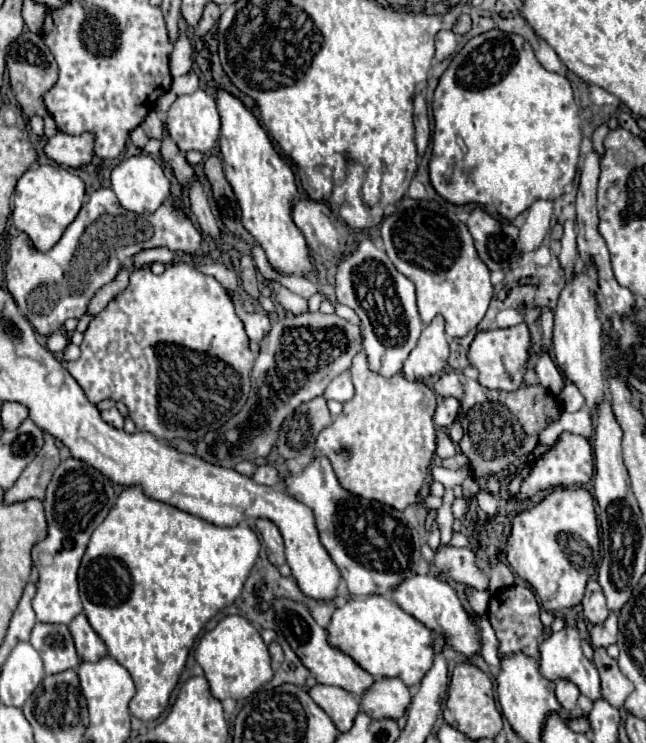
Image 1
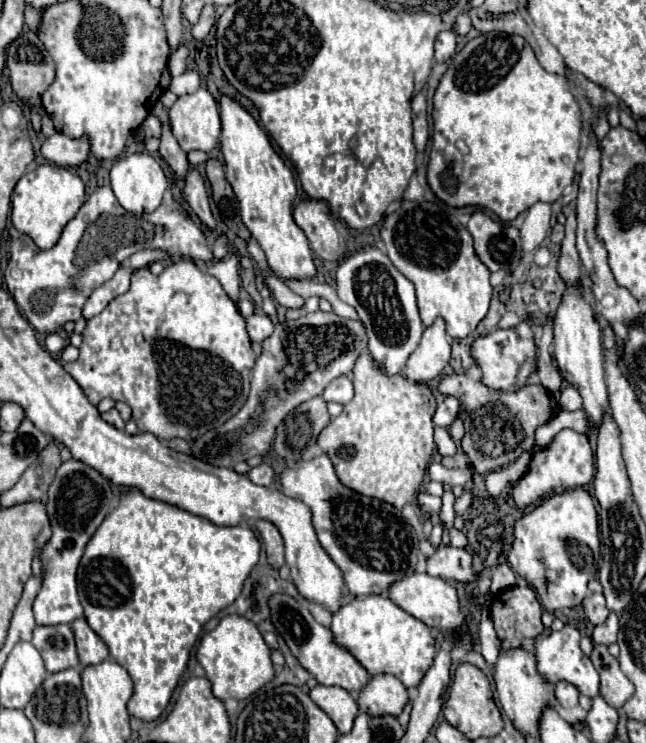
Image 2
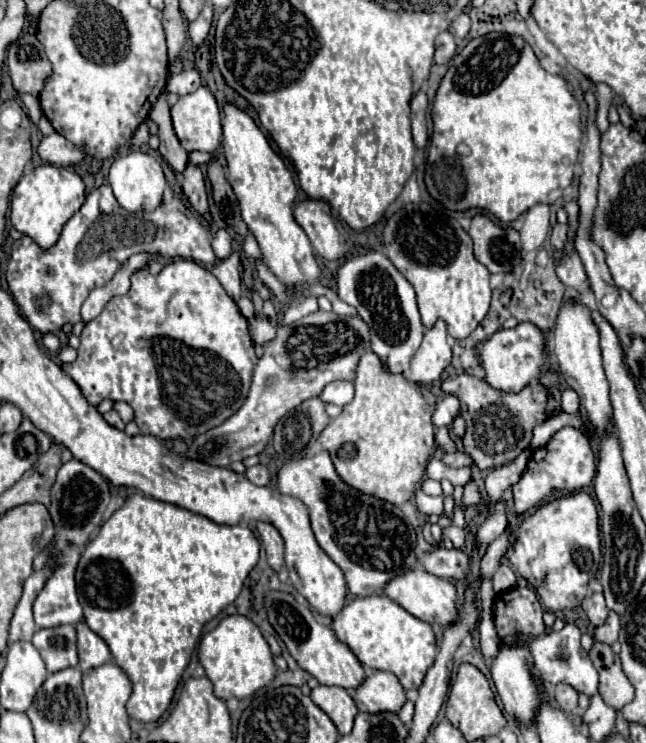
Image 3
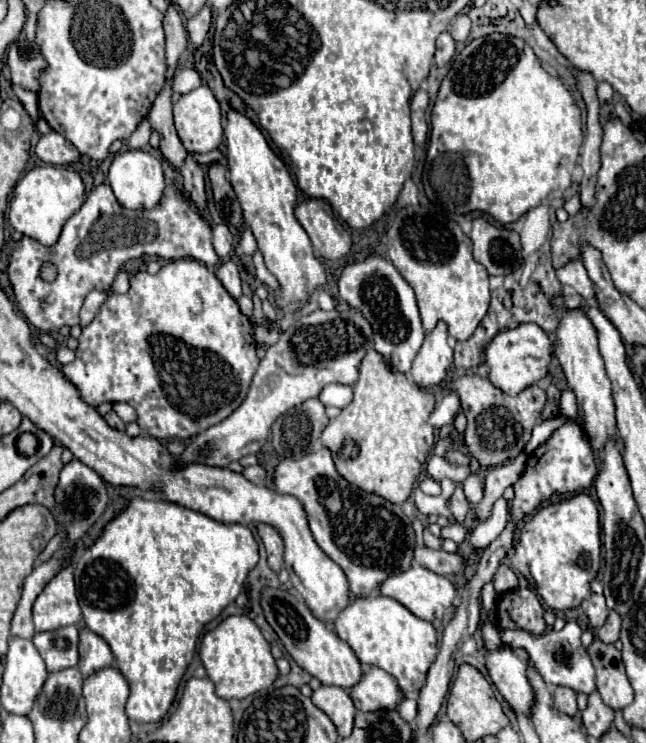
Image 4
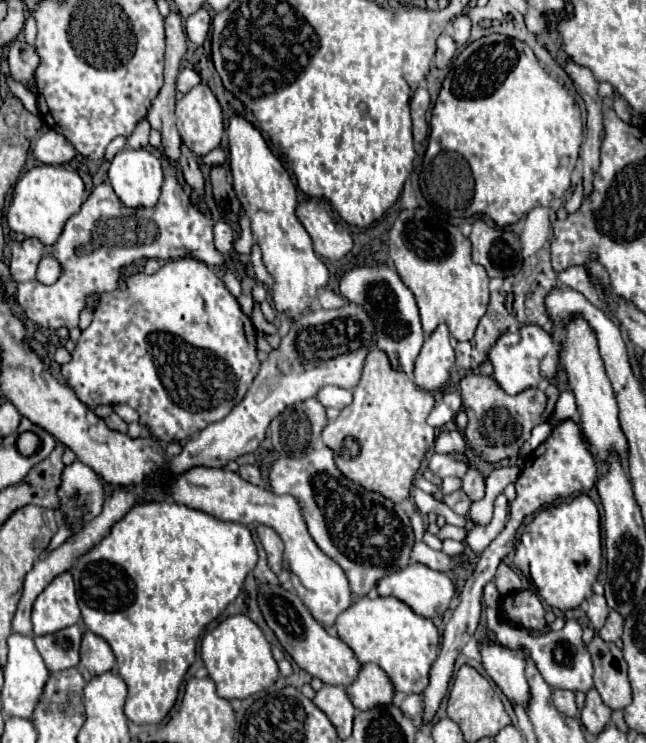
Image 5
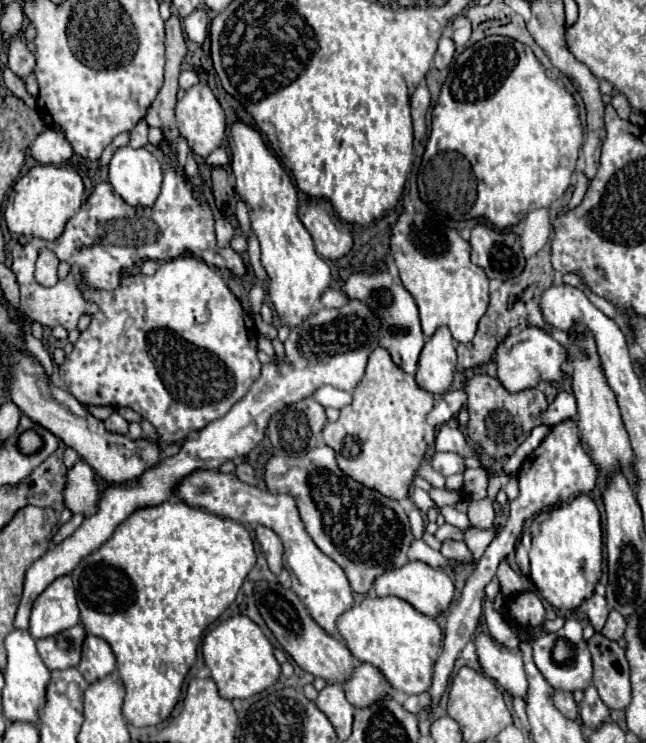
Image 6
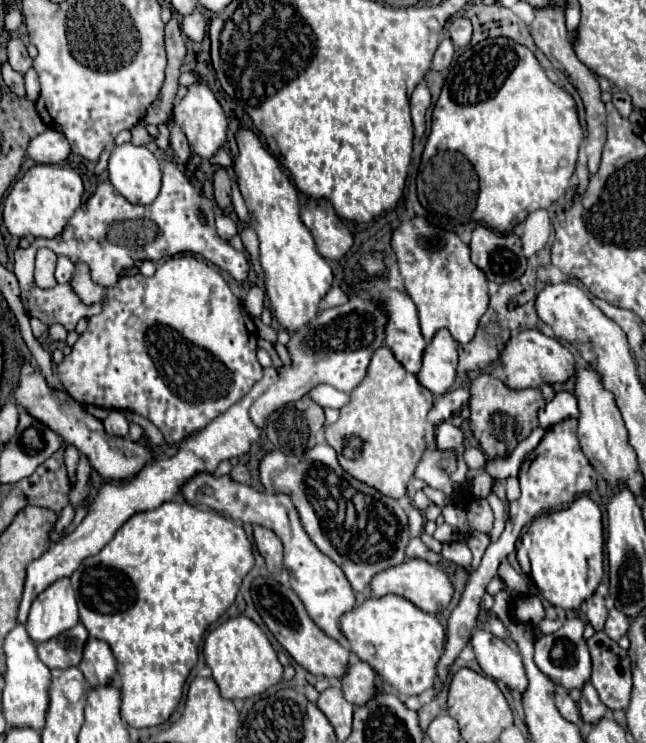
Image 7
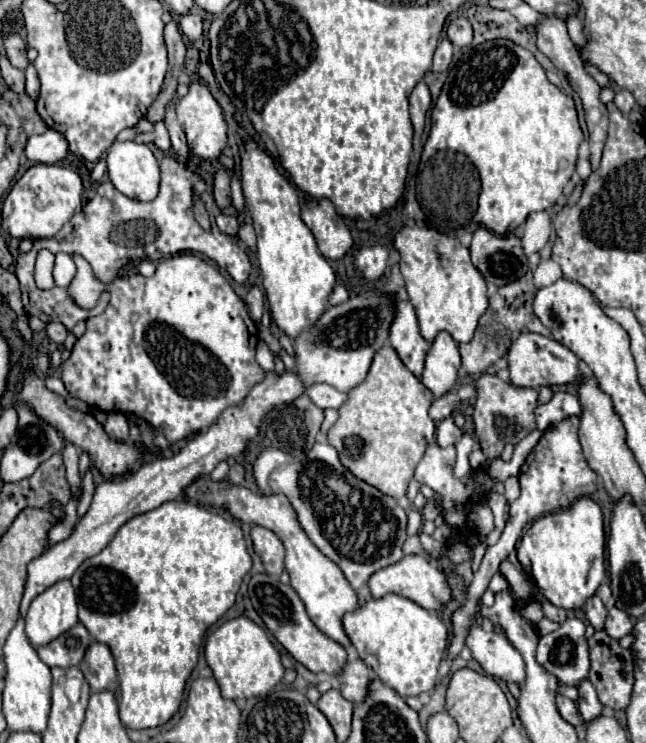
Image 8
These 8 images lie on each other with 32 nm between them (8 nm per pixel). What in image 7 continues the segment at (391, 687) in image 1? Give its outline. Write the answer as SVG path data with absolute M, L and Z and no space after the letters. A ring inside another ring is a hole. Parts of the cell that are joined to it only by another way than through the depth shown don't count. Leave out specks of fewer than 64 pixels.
M352 658L346 674L340 678L340 684L348 702L364 706L376 694L376 672L372 672L366 662Z

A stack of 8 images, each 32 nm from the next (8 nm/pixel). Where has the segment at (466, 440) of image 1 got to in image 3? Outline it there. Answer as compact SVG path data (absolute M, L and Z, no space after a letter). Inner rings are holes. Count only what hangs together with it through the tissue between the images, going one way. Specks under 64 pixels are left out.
M462 374L444 380L442 390L456 394L460 400L460 414L466 418L466 434L462 442L480 470L498 468L506 462L512 462L522 450L528 448L532 440L532 428L546 420L546 388L542 384L528 384L522 392L510 396L506 392L492 390L492 386L480 378ZM508 432L512 432L512 438L508 438Z

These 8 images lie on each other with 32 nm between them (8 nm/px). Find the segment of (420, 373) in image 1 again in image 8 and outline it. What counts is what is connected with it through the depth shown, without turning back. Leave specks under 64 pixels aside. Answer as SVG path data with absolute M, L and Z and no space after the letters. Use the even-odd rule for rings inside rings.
M440 332L428 350L428 360L424 364L420 380L436 398L440 398L456 386L460 362L462 358L458 344L448 332Z

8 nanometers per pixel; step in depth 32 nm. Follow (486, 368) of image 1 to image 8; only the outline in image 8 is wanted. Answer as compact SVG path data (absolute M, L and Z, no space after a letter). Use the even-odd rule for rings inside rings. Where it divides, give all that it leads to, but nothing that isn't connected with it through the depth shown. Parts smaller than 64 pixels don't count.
M520 334L510 350L508 350L508 370L510 370L510 382L516 386L526 386L526 388L536 388L536 386L562 386L562 384L570 384L576 378L580 378L580 358L566 348L564 344L546 338L542 334Z

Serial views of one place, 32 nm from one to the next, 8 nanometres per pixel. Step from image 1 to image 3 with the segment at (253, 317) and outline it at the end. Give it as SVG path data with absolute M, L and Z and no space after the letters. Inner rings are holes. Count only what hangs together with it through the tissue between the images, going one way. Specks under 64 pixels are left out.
M254 316L248 320L250 324L250 334L252 334L252 340L256 344L268 344L276 338L276 328L270 324L268 318L264 316Z

